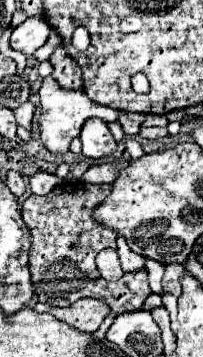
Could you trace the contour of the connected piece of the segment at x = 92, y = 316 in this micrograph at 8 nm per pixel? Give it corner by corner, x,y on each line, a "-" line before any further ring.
81,298
67,308
53,308
47,304
37,304
35,310
37,312
51,312
55,318
79,328
81,332
99,330
103,318
111,314
107,304
103,300
97,300
97,298

